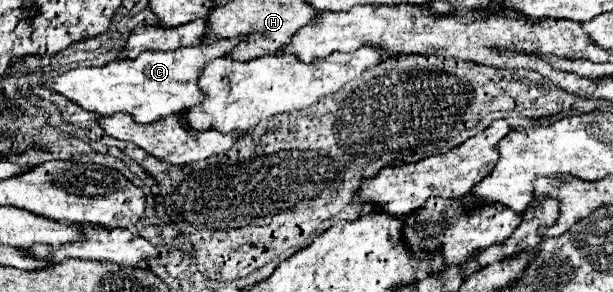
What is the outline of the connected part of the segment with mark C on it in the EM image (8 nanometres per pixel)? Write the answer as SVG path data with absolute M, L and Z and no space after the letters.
M218 38L214 42L202 42L200 46L178 48L172 52L142 52L136 60L114 60L102 68L70 70L62 76L48 78L44 86L80 104L84 110L92 110L102 116L128 112L136 122L150 124L200 104L206 98L198 86L202 68L206 68L214 58L228 56L236 44L238 40L234 38Z

